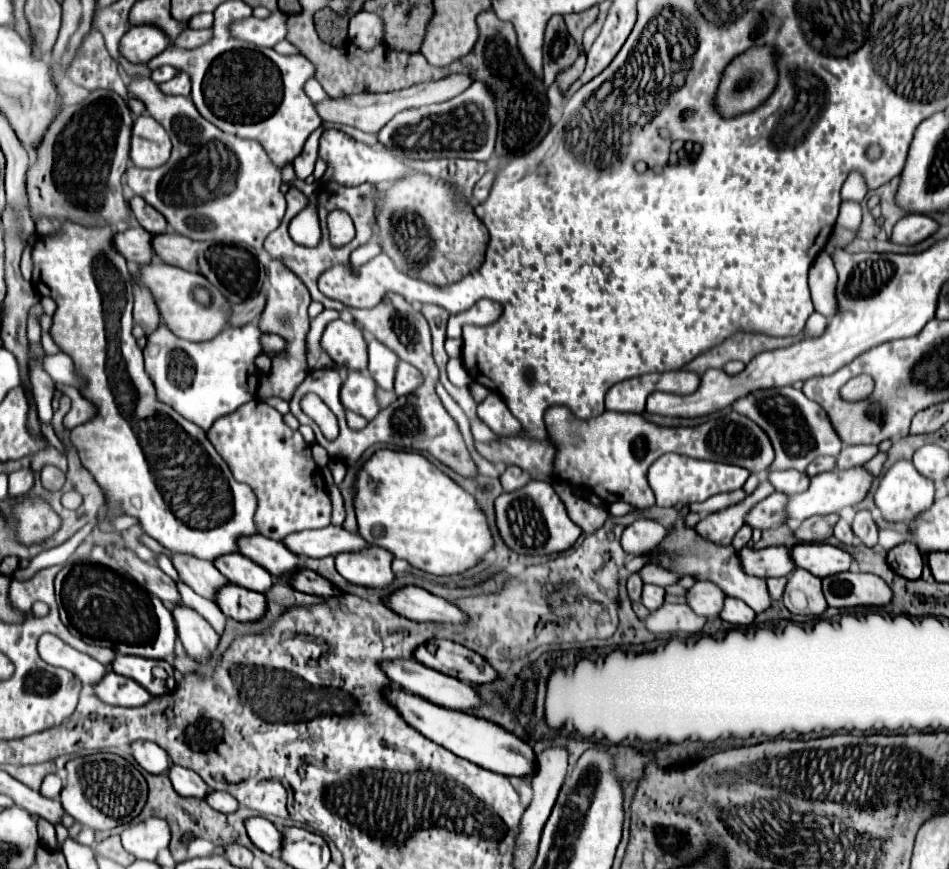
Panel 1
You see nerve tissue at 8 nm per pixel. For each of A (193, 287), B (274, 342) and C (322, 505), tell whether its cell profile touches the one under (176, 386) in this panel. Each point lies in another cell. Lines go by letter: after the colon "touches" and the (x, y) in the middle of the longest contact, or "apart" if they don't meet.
A: touches (190, 339)
B: touches (261, 343)
C: touches (231, 412)

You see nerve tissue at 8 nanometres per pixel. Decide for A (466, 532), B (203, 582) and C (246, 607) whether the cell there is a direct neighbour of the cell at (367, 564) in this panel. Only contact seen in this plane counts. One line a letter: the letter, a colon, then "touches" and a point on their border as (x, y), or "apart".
A: touches (384, 548)
B: apart
C: apart

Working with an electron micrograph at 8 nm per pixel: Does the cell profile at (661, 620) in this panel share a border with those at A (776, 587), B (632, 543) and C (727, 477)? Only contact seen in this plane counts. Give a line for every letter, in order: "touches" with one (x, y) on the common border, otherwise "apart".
A: apart
B: apart
C: apart

